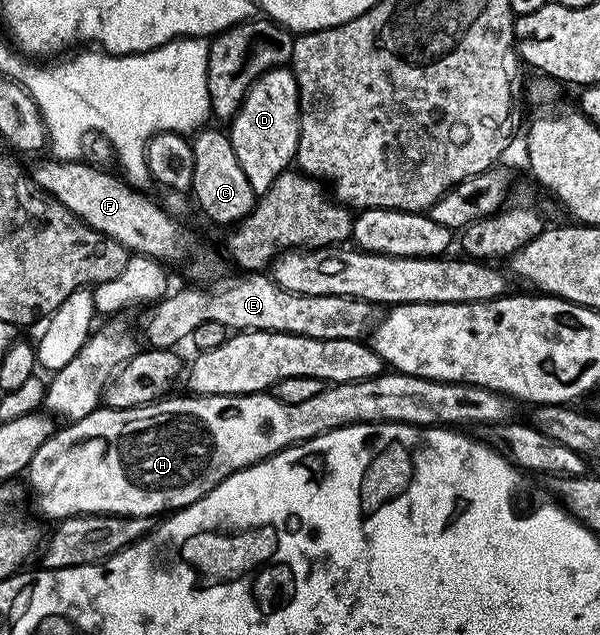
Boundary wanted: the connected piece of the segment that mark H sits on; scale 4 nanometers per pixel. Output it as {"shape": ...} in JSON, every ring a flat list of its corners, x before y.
{"shape":[[384,372,360,382,331,384,301,404,282,403,271,392,175,397,164,396,148,406,124,410,98,408,79,421,60,425,37,449,25,471,36,508,54,520,71,518,74,514,116,514,126,518,154,519,155,514,163,516,201,500,233,472,264,462,285,448,342,426,358,422,407,422,410,426,467,428,463,426,473,424,482,428,510,422,516,417,516,403,496,390,468,382,438,382,398,372]]}

